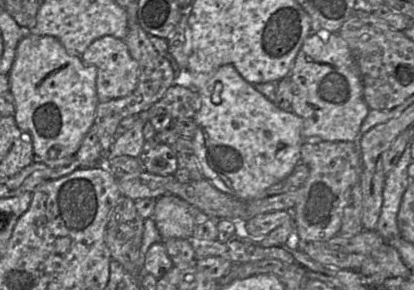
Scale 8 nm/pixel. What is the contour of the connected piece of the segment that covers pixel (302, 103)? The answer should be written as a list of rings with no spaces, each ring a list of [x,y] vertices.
[[[320,30],[308,36],[292,65],[290,110],[302,118],[304,140],[358,141],[361,125],[369,107],[363,97],[363,85],[357,63],[348,45],[338,33]]]

